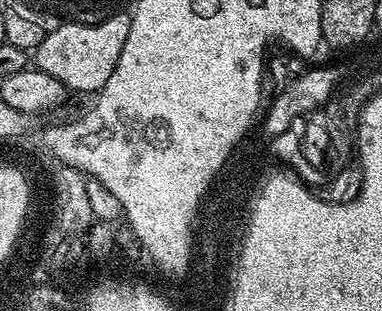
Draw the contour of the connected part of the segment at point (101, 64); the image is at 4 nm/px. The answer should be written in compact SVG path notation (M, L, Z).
M116 16L116 20L108 20L100 24L100 28L60 26L34 50L35 67L58 78L58 82L65 84L73 93L95 94L102 86L106 86L110 74L114 74L118 58L122 58L122 46L126 46L126 34L130 34L130 26L124 16Z

